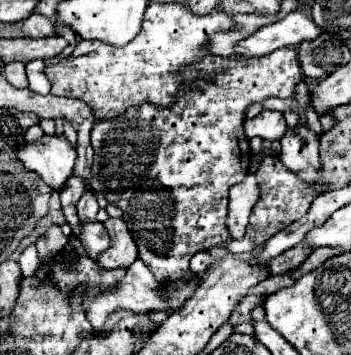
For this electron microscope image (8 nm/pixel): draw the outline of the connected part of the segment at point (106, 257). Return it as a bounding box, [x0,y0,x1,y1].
[97,218,137,270]

